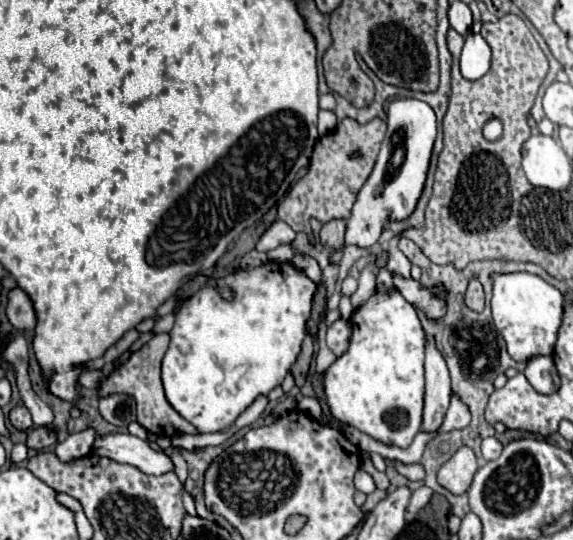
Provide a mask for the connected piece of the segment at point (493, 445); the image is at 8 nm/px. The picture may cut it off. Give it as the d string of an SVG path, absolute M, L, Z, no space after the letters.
M484 438L482 440L482 456L484 460L496 460L502 452L502 444L496 438Z

